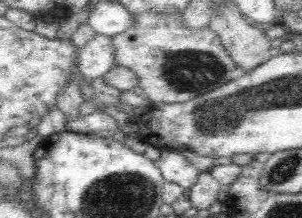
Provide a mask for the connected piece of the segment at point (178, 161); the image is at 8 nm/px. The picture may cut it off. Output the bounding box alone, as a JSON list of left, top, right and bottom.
[156,149,199,188]

